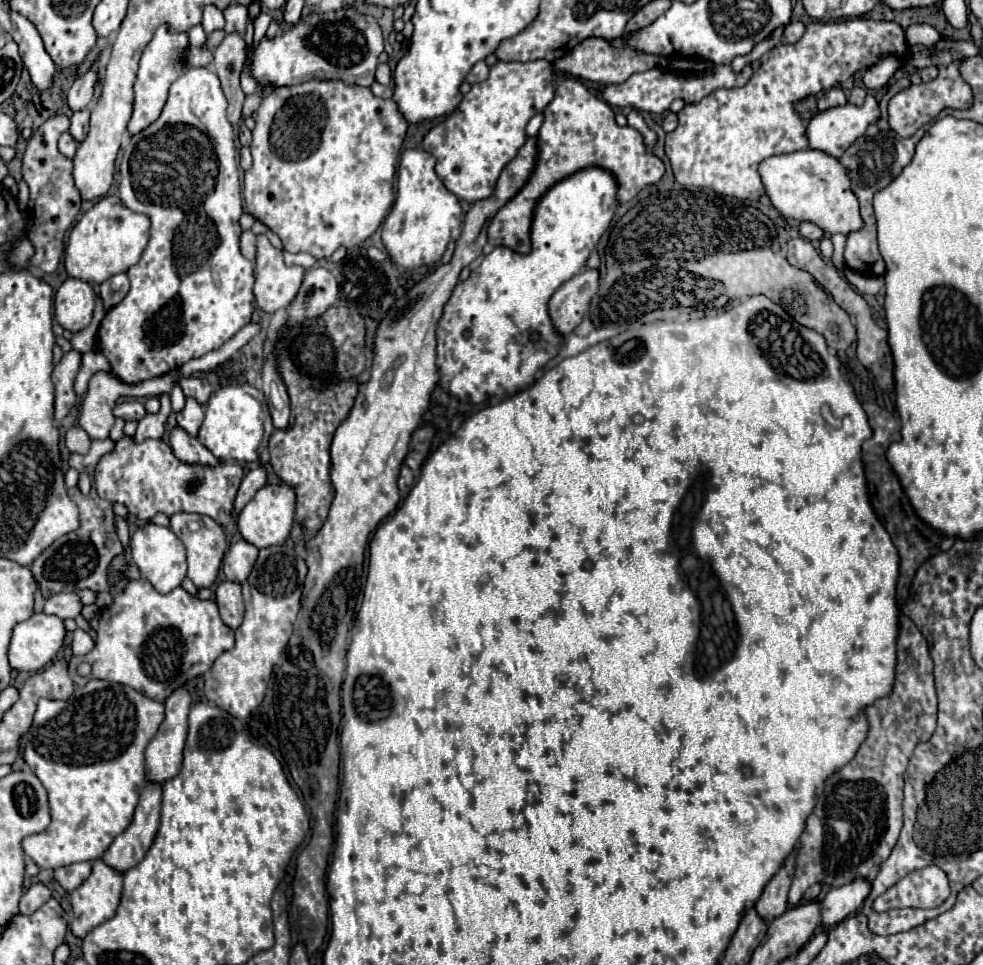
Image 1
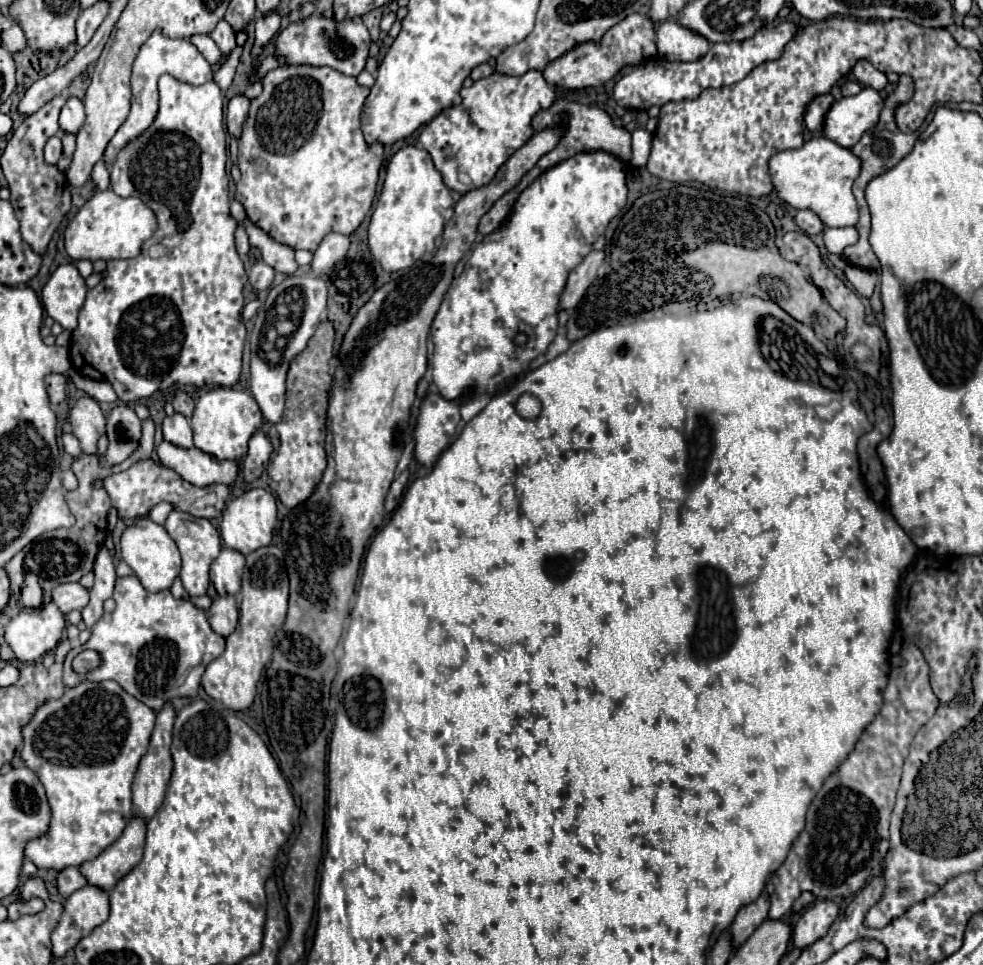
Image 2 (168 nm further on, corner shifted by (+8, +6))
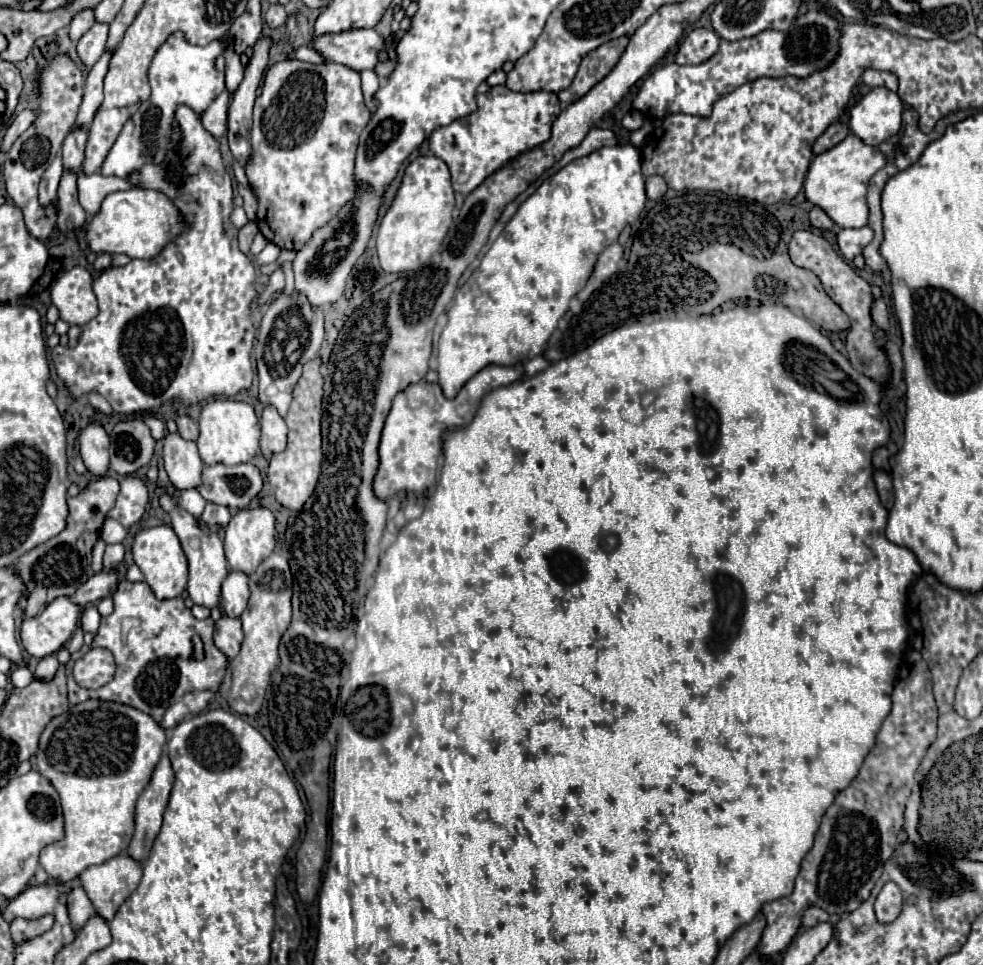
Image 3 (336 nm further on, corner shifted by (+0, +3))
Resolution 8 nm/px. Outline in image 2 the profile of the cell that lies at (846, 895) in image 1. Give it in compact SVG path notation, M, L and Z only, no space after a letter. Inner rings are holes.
M820 899L816 901L812 907L808 907L804 911L804 915L796 921L794 925L794 945L796 947L808 947L812 945L816 939L824 937L828 927L834 923L834 919L838 917L840 907L838 903L834 903L832 899Z

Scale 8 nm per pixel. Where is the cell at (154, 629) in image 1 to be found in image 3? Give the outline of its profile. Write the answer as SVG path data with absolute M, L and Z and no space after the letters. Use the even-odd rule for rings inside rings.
M122 580L116 592L112 594L112 600L114 600L114 612L100 620L100 628L94 636L92 648L104 646L114 654L116 676L112 682L108 682L98 690L84 690L74 682L72 664L68 662L66 678L68 678L70 704L74 706L90 698L100 698L106 702L122 702L126 706L134 706L136 710L150 714L162 728L174 728L180 722L180 718L184 718L186 714L168 710L172 704L180 702L182 696L188 692L194 690L218 692L218 688L222 686L228 658L212 642L214 620L210 618L196 620L192 612L184 606L182 598L158 600L146 582ZM192 636L202 638L204 660L190 660ZM192 670L204 670L204 672L198 672L196 676L196 672Z

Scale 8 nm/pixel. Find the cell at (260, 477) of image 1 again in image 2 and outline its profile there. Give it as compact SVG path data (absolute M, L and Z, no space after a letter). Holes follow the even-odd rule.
M260 429L258 433L254 433L254 437L250 439L250 449L248 455L244 459L244 467L242 467L242 475L246 483L252 483L258 475L262 475L262 471L268 465L268 457L272 453L272 445L268 441L268 435L264 433L264 429Z

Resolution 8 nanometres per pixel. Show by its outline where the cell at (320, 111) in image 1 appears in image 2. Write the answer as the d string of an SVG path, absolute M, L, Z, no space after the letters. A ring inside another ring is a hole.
M282 65L270 71L262 79L262 85L262 95L250 101L248 119L238 139L238 167L242 179L236 183L234 199L244 205L254 225L292 249L314 251L328 233L352 235L372 207L384 157L384 145L368 145L360 127L360 115L370 89L360 87L354 77L346 77L336 69L312 65Z

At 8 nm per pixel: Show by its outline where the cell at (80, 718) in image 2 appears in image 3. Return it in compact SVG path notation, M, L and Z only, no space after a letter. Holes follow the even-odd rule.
M88 700L52 718L40 736L38 772L58 790L66 836L46 846L40 864L50 878L68 882L88 866L124 852L134 834L134 806L162 756L166 734L148 714L118 702Z

